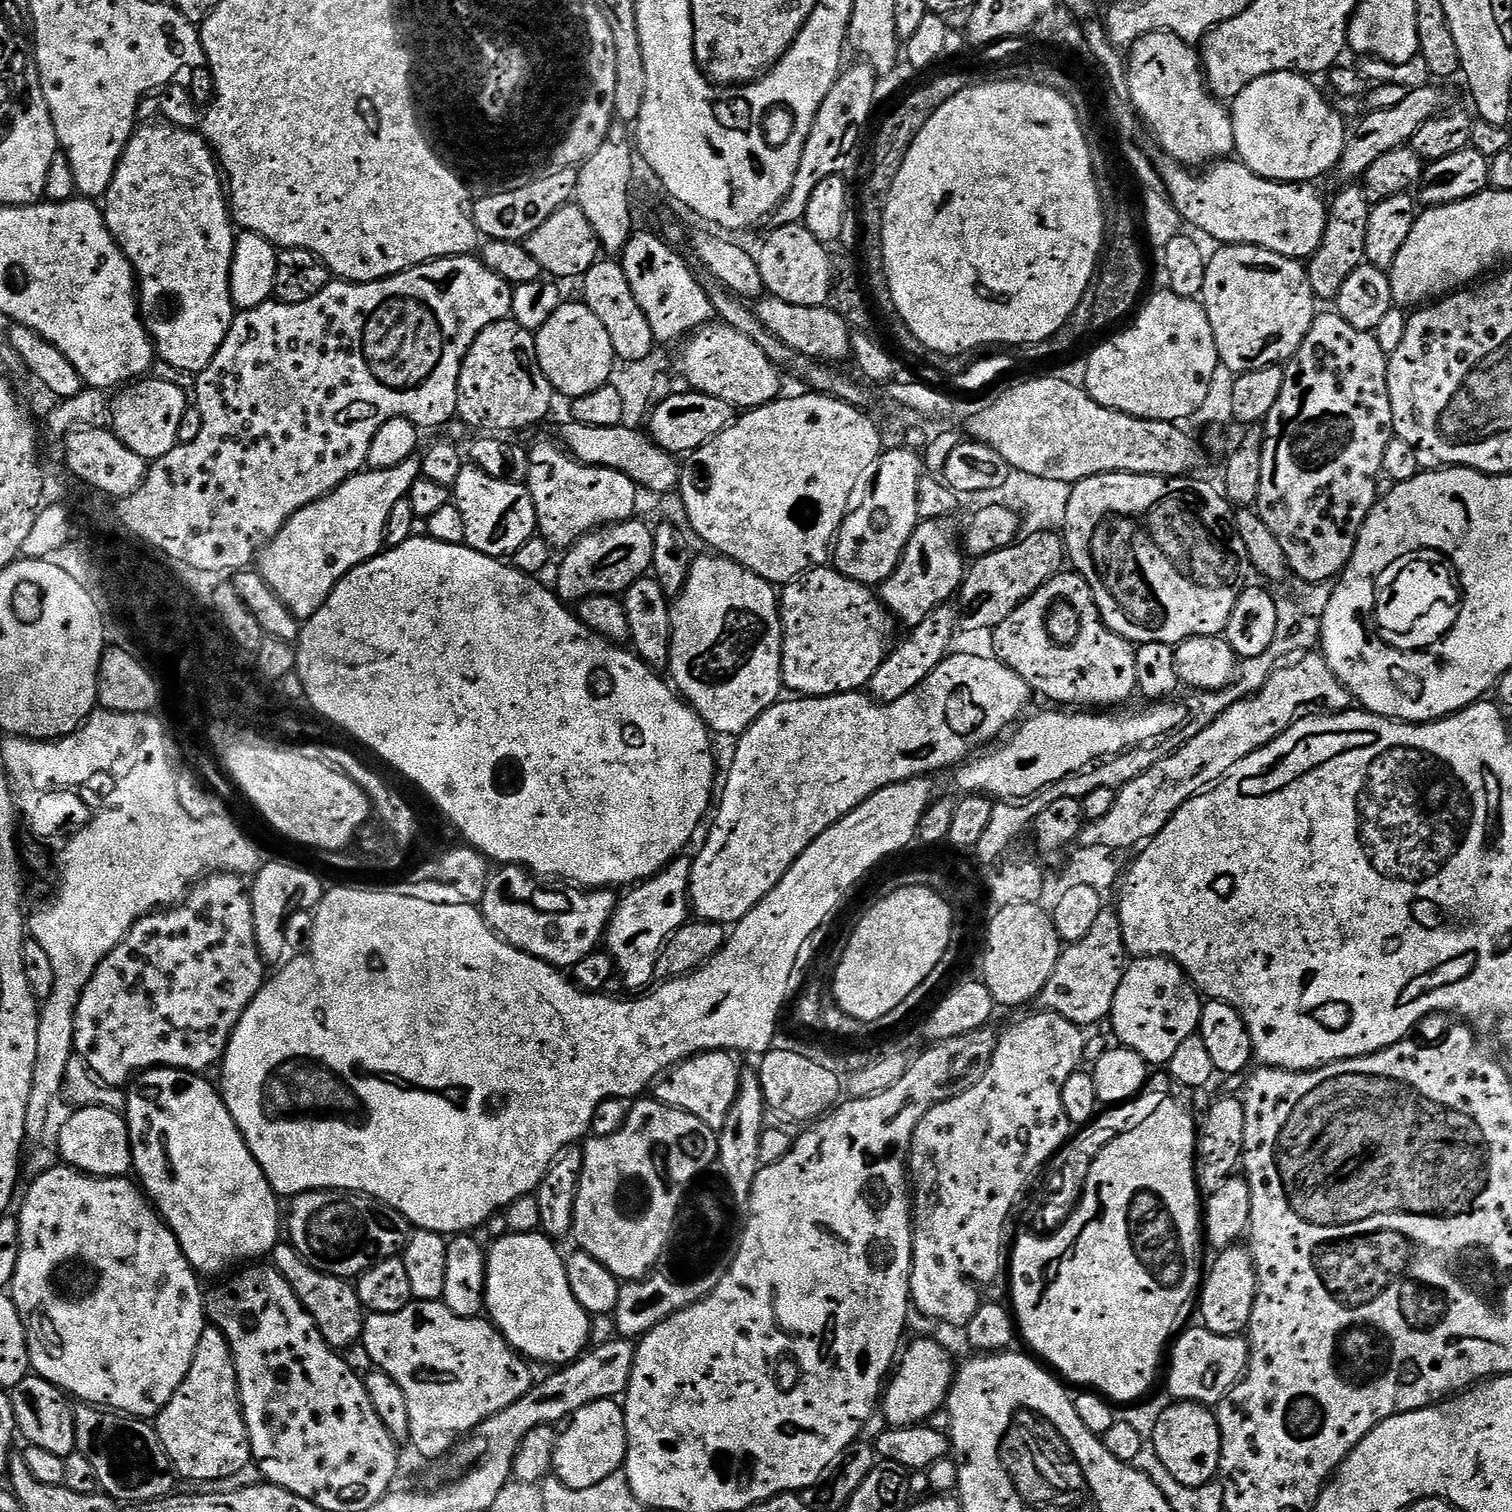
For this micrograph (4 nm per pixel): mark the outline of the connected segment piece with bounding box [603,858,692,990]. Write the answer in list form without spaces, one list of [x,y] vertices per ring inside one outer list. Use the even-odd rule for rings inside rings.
[[[674,859],[658,875],[629,887],[623,893],[625,896],[621,895],[617,899],[616,909],[608,923],[608,931],[604,933],[603,943],[608,953],[612,955],[612,959],[615,960],[619,979],[624,979],[626,987],[644,990],[657,979],[657,956],[663,952],[669,938],[683,924],[689,923],[688,891],[691,873],[691,859]]]

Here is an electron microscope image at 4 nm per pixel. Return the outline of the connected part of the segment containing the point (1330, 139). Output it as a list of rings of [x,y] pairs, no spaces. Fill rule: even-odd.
[[[1298,72],[1266,74],[1250,82],[1250,86],[1246,86],[1246,90],[1231,101],[1230,113],[1236,142],[1234,152],[1240,163],[1254,174],[1267,180],[1279,180],[1282,184],[1300,184],[1316,182],[1319,176],[1326,175],[1331,168],[1333,171],[1339,165],[1350,132],[1344,129],[1339,110],[1316,89],[1312,80],[1315,79]]]

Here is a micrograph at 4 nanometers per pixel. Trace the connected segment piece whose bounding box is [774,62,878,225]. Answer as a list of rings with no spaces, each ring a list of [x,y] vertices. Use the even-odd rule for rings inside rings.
[[[859,62],[853,68],[845,67],[840,77],[834,82],[830,94],[826,94],[826,102],[816,115],[814,126],[810,130],[810,138],[806,138],[806,146],[802,150],[802,158],[798,162],[798,174],[794,174],[792,190],[781,202],[774,213],[777,225],[801,223],[806,214],[806,206],[815,188],[826,178],[844,176],[856,164],[856,147],[860,144],[860,135],[876,108],[876,71],[867,62]]]

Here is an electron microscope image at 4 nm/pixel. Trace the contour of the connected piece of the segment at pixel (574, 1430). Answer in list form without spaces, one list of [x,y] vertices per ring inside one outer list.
[[[616,1400],[590,1402],[590,1406],[582,1406],[582,1410],[575,1412],[563,1428],[552,1450],[550,1468],[555,1479],[561,1480],[567,1488],[586,1490],[586,1486],[598,1486],[602,1478],[610,1478],[610,1474],[623,1469],[628,1445],[626,1422],[624,1409]]]

